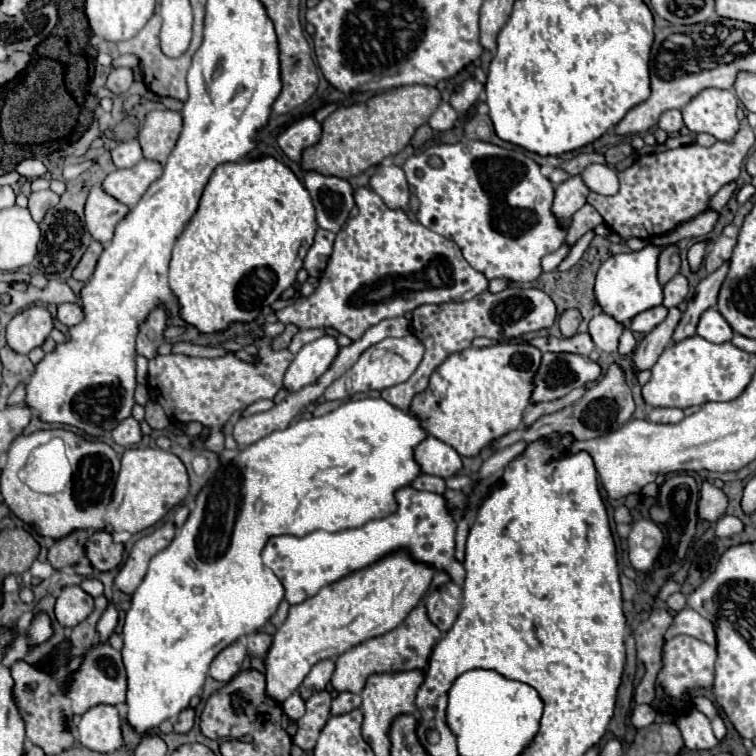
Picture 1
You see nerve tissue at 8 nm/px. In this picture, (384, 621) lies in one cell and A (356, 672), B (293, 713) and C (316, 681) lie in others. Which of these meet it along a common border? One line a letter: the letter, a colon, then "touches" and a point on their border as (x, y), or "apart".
A: touches (382, 634)
B: touches (288, 696)
C: touches (312, 667)

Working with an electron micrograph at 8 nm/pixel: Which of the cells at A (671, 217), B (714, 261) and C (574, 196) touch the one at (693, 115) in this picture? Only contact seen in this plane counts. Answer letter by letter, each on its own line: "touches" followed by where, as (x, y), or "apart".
A: touches (734, 135)
B: apart
C: apart

